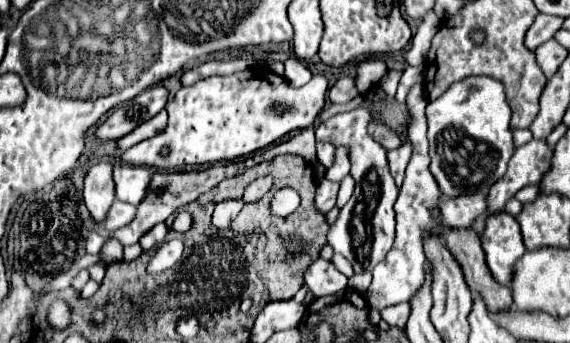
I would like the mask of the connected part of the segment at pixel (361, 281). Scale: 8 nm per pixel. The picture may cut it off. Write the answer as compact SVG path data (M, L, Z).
M370 271L364 273L357 273L353 276L353 279L348 280L348 288L357 289L360 293L365 293L367 287L370 286L372 281L372 274Z

